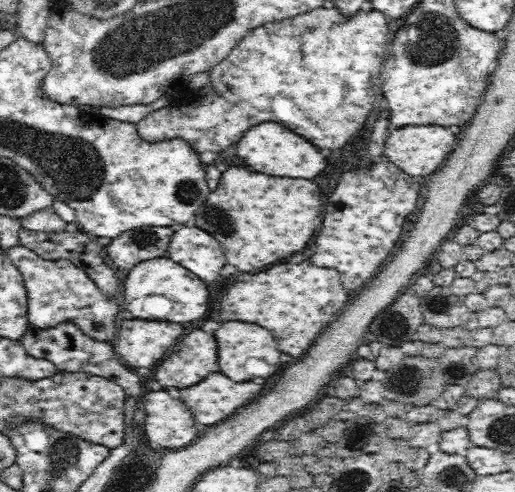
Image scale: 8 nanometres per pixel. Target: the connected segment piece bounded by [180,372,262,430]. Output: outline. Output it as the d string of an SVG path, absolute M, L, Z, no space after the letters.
M216 372L188 390L180 390L180 396L194 412L196 430L208 430L208 426L216 426L216 422L232 416L236 408L254 402L260 392L260 384L232 382Z

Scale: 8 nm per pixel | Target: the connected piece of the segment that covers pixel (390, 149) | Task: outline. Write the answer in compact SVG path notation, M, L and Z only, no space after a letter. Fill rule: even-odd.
M406 126L400 130L390 130L390 138L386 142L385 155L406 174L410 176L426 176L442 166L446 156L452 152L454 134L450 128L442 126Z

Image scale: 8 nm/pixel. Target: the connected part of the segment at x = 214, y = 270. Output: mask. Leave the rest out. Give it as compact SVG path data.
M176 226L176 232L169 242L168 256L174 262L180 262L184 268L192 270L204 282L216 280L224 266L224 250L222 244L216 242L208 232L198 226Z

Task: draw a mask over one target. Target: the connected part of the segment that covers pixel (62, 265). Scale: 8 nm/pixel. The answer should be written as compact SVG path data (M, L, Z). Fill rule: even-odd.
M20 244L4 250L24 277L27 315L30 326L41 329L54 328L58 324L75 324L85 335L96 340L114 340L117 336L116 314L118 303L103 293L82 268L68 259L48 260Z

